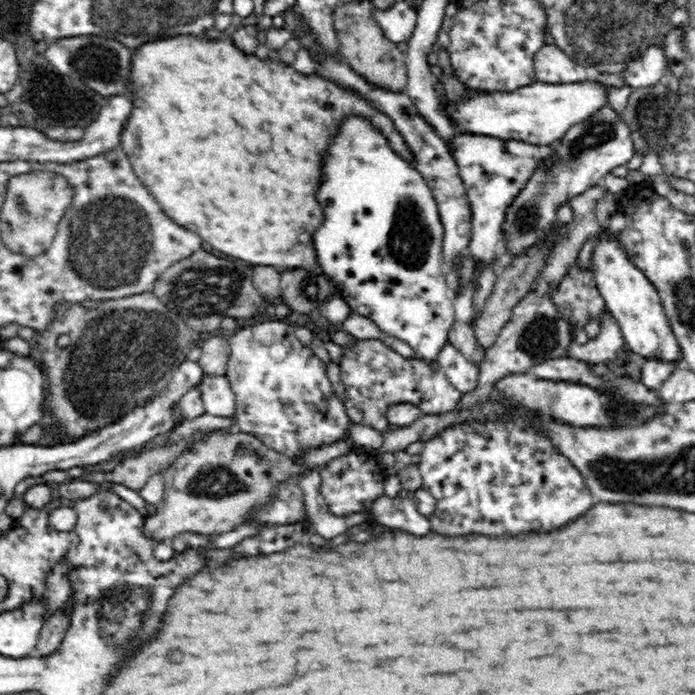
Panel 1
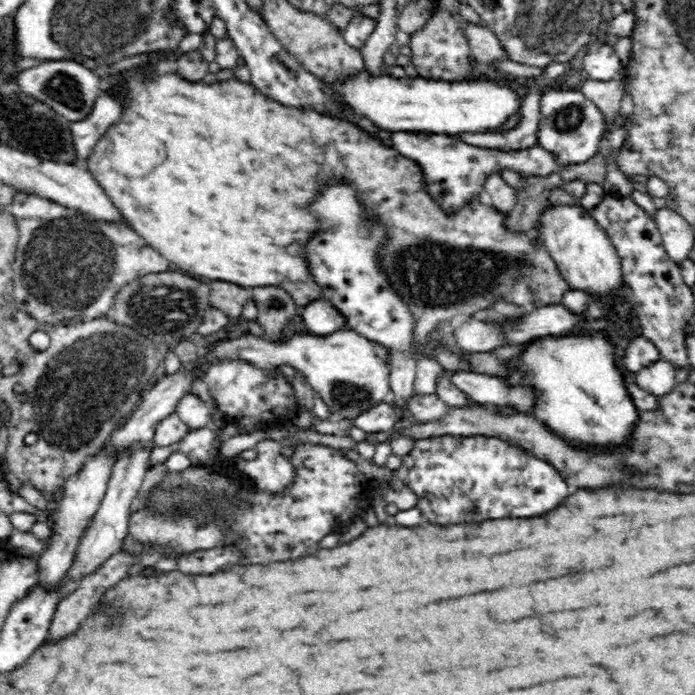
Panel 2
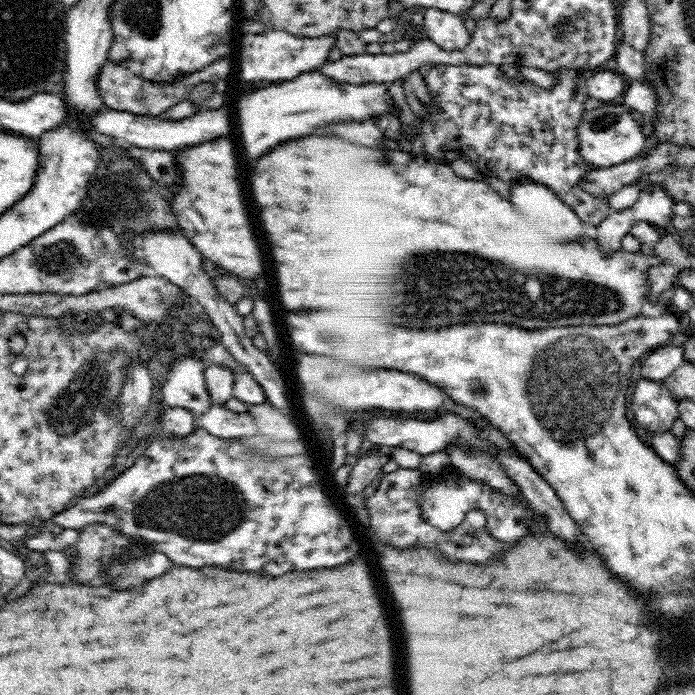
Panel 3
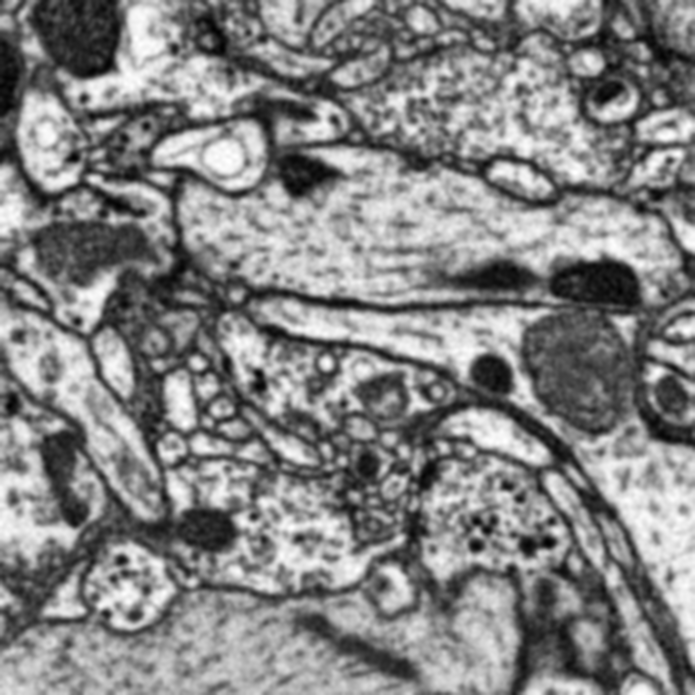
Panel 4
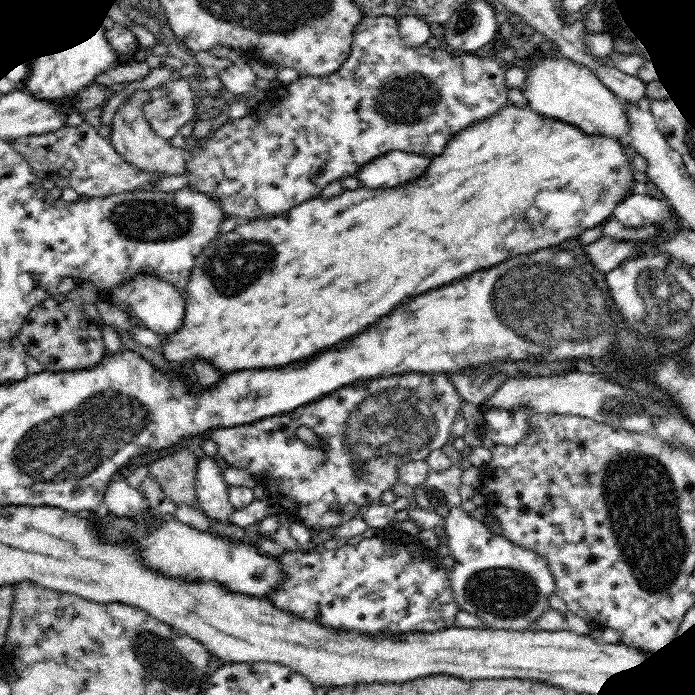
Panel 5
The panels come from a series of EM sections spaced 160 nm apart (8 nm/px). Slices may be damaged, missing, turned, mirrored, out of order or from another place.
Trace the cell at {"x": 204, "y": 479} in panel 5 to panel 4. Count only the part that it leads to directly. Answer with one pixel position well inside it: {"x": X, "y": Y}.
{"x": 180, "y": 409}

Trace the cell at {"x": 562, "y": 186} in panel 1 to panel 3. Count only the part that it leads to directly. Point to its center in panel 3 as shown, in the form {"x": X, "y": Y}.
{"x": 611, "y": 134}

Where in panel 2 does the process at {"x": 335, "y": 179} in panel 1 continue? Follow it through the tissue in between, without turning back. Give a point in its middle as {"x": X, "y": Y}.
{"x": 343, "y": 259}

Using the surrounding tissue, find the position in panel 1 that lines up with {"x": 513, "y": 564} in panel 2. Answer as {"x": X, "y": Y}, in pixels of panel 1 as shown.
{"x": 529, "y": 571}

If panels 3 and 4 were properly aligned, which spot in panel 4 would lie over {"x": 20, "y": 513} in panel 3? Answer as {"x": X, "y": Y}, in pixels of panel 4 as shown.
{"x": 34, "y": 547}

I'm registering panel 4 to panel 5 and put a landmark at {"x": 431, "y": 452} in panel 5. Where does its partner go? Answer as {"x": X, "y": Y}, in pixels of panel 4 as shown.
{"x": 396, "y": 442}

